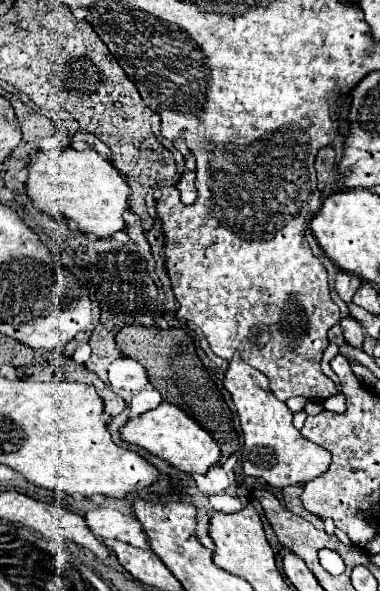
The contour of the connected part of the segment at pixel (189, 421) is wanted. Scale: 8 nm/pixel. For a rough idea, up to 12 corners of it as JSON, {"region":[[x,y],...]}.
{"region":[[161,402],[121,428],[187,474],[221,458],[215,440],[179,406]]}

